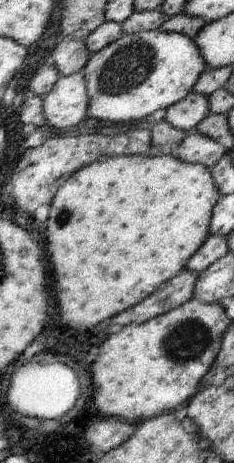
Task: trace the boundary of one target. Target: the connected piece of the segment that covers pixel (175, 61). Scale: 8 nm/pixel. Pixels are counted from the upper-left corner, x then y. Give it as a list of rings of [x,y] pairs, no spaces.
[[[153,31],[125,34],[100,52],[90,55],[90,59],[80,71],[88,90],[88,117],[110,123],[140,121],[158,109],[168,109],[177,101],[184,99],[191,91],[200,74],[206,70],[203,57],[194,42],[182,34]]]

